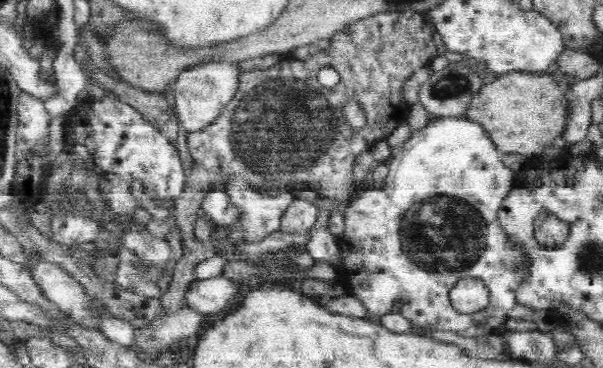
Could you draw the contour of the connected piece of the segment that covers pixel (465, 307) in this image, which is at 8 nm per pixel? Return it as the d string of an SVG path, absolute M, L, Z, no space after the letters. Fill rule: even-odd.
M463 276L459 282L449 290L448 305L461 314L473 314L483 310L490 299L490 288L487 288L484 280Z

